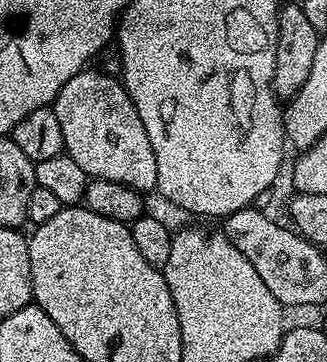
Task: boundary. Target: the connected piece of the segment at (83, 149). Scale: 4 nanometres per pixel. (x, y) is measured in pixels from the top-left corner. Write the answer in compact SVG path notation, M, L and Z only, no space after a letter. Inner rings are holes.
M99 68L79 70L74 77L66 80L66 84L62 84L62 92L58 92L50 108L58 116L66 153L72 157L74 164L78 164L78 168L87 172L89 179L114 180L141 192L156 190L158 160L154 160L154 148L150 148L150 136L146 136L146 128L142 128L142 120L138 120L138 108L134 108L119 77L103 74Z

